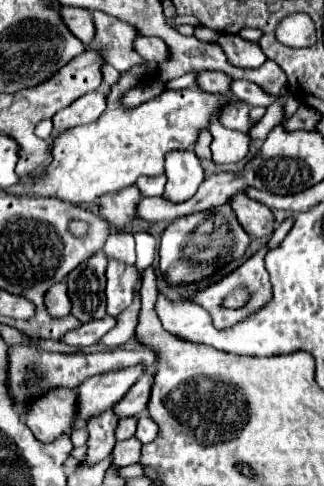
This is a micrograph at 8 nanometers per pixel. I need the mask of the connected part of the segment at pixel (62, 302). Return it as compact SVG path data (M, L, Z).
M64 282L54 284L46 292L46 306L48 306L48 312L52 316L66 316L66 314L70 314L70 298L68 298Z

